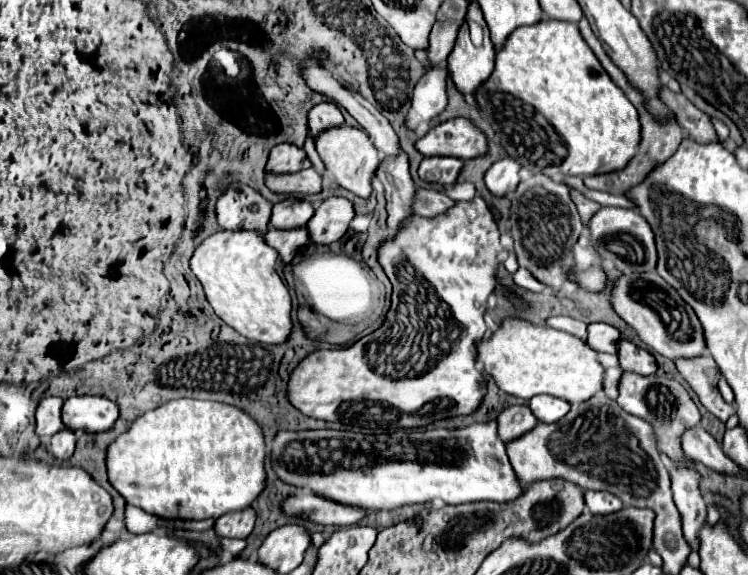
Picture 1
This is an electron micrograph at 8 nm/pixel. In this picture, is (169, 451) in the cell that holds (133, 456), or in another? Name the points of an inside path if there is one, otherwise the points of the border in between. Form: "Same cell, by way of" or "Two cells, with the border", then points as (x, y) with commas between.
Same cell, by way of (151, 450)

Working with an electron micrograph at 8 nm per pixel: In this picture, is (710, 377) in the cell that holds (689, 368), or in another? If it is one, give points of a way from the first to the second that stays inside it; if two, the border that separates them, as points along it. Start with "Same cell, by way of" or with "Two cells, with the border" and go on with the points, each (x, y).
Same cell, by way of (706, 369)

